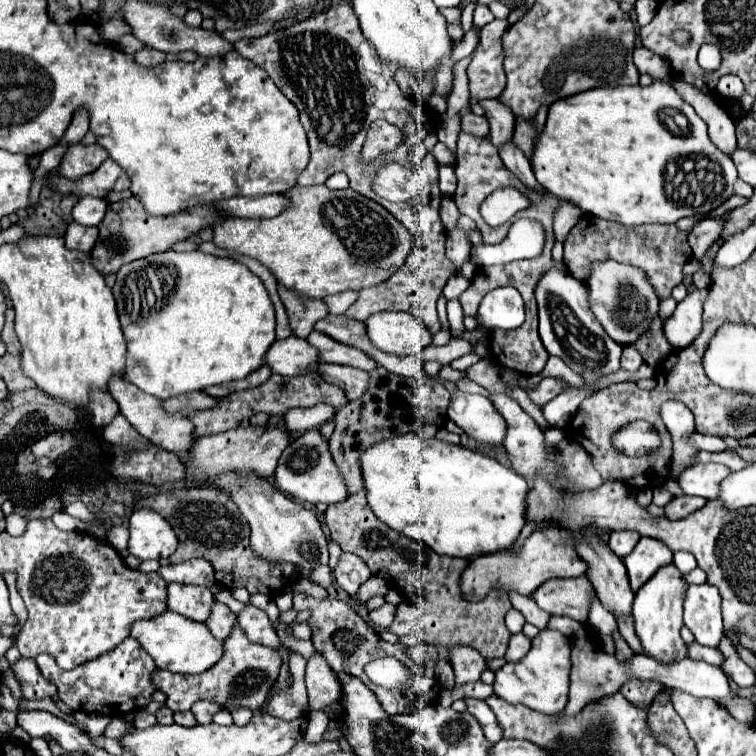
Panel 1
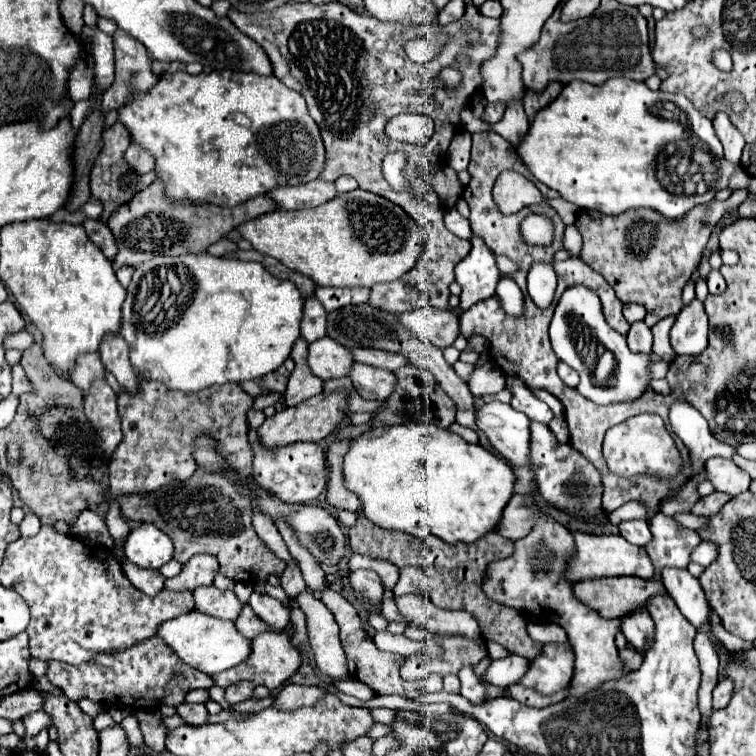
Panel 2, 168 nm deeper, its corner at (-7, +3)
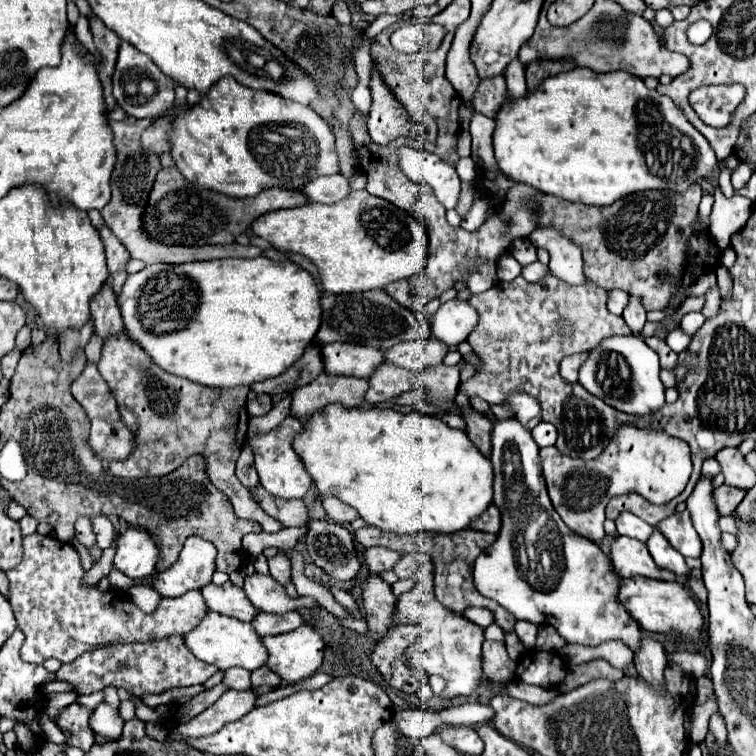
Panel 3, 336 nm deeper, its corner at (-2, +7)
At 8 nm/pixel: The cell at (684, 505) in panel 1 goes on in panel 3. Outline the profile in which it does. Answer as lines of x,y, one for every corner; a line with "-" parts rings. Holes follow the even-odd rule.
722,484
722,486
716,488
714,496
716,496
716,500
718,500
718,510
720,510
720,514
722,514
722,516
728,516
728,514
732,514
732,512
738,508
738,504
742,502
742,498
746,496
746,490
742,490
742,488
732,488
732,486

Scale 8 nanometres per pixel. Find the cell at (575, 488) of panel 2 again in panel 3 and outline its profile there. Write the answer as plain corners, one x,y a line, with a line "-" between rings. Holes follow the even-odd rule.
622,426
612,438
604,454
596,460
584,460
562,456
556,448
542,448
542,466
548,484
550,500
570,530
592,540
604,538
604,508
608,500
620,494
638,492
652,504
666,504
676,498
684,488
692,472
690,448
684,440
666,436
662,430
640,430
634,426

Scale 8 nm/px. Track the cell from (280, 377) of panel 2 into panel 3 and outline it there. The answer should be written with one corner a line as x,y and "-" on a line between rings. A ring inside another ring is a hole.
310,346
310,348
306,348
304,358
298,360
298,364
294,364
286,374
278,376
274,380
266,380
262,384
254,384
252,390
254,392
266,392
266,394
292,392
294,388
312,382
320,372
324,372
324,362
322,362
320,348

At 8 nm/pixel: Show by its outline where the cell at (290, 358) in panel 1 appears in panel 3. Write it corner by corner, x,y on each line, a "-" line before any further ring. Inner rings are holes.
334,342
322,348
324,368
330,374
368,378
380,364
384,364
384,352
370,346

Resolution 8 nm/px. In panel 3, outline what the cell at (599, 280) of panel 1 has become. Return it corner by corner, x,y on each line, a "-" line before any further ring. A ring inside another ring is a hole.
610,290
608,292
608,310
616,316
622,316
624,306
628,304
628,294
622,290

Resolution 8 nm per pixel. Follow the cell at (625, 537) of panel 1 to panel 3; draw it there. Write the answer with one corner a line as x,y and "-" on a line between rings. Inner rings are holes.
622,512
616,518
616,528
618,528
618,534
636,538
640,542
646,542
650,538
650,532
652,532
652,526
646,524
642,518
638,518
632,512

